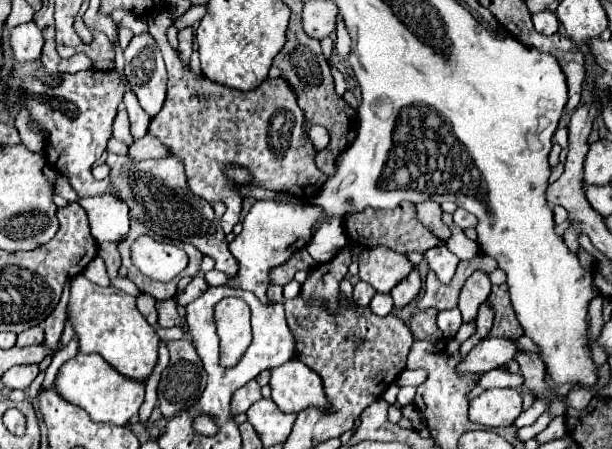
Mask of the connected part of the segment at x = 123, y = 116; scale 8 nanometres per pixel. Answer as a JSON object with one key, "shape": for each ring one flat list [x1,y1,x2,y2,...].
{"shape":[[123,105,119,107,119,113,117,113,115,123,113,123,113,137,125,141,127,145,133,143,133,135,131,135,131,129,129,129,129,117,127,117,127,111,125,111]]}

